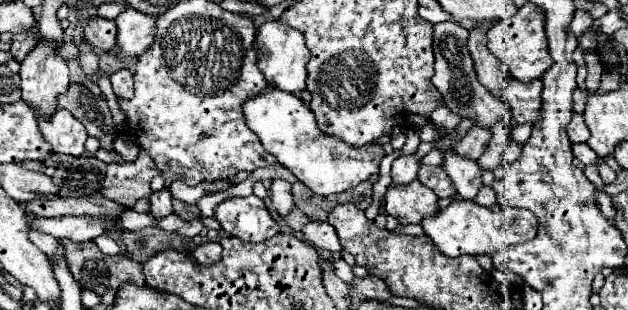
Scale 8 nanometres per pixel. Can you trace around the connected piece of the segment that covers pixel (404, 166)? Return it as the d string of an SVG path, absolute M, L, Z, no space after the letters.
M402 156L392 164L392 186L408 184L416 178L420 164L416 162L416 156Z

